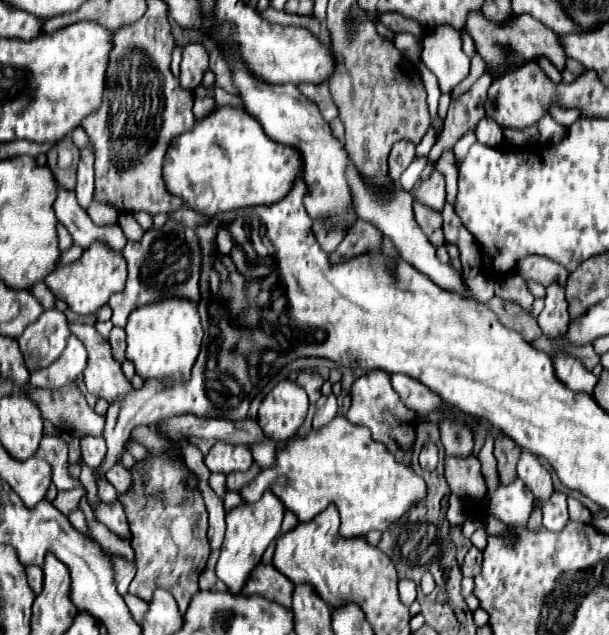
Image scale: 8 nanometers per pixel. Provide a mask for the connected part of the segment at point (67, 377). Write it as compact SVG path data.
M74 334L68 338L68 346L62 352L62 358L54 362L54 366L48 366L46 370L32 370L30 372L30 384L36 388L62 388L66 384L72 384L86 368L88 352L80 338Z

